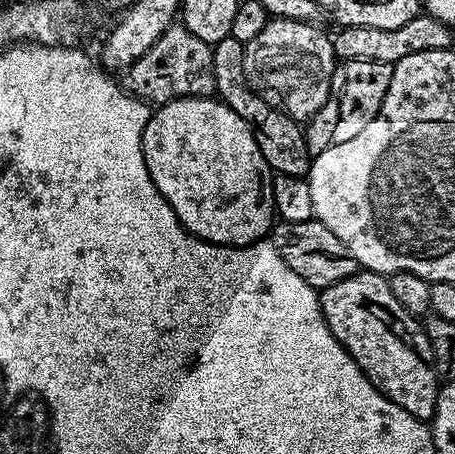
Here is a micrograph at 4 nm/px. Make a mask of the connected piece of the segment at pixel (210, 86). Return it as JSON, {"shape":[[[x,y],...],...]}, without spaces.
{"shape":[[[180,24],[167,27],[161,36],[147,49],[134,63],[124,71],[124,89],[128,90],[135,98],[148,102],[154,107],[165,106],[171,100],[180,98],[212,98],[217,93],[215,88],[215,66],[213,64],[213,46],[199,40],[199,36],[191,36],[187,28]]]}

